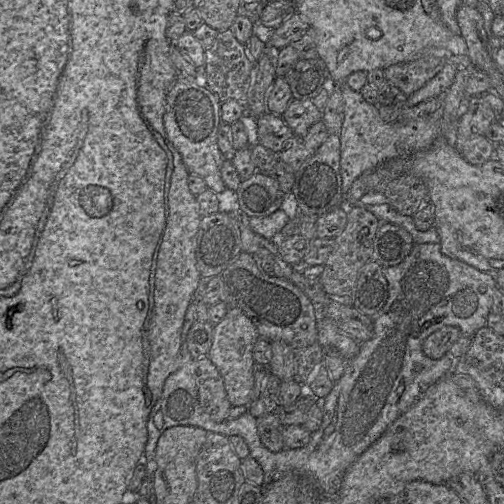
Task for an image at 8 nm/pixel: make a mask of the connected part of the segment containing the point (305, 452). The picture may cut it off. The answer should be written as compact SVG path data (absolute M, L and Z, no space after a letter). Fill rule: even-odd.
M439 243L415 244L410 254L400 264L384 269L384 275L388 281L389 296L384 307L373 317L374 335L360 344L359 352L353 358L338 380L332 391L322 401L323 421L320 428L313 432L307 445L298 449L283 449L271 452L266 448L258 434L257 418L247 411L236 419L227 419L215 422L203 410L199 398L195 380L194 358L191 356L187 337L191 326L196 322L195 305L191 302L184 318L181 332L181 365L174 373L170 374L163 385L162 394L152 407L147 423L148 439L145 446L143 462L146 465L147 477L152 477L157 464L155 451L157 442L162 432L177 425L197 426L208 432L216 432L227 437L241 436L249 447L250 454L264 471L264 483L281 478L286 473L295 473L306 479L313 479L317 483L317 489L323 498L337 497L343 478L354 461L369 448L403 413L407 412L424 395L426 390L453 372L458 358L450 353L441 359L431 359L422 351L423 341L435 331L444 326L454 326L460 329L464 337L474 337L476 332L486 327L488 315L491 313L493 295L497 287L494 275L478 270L477 268L446 256ZM162 413L161 427L154 423L155 415Z

